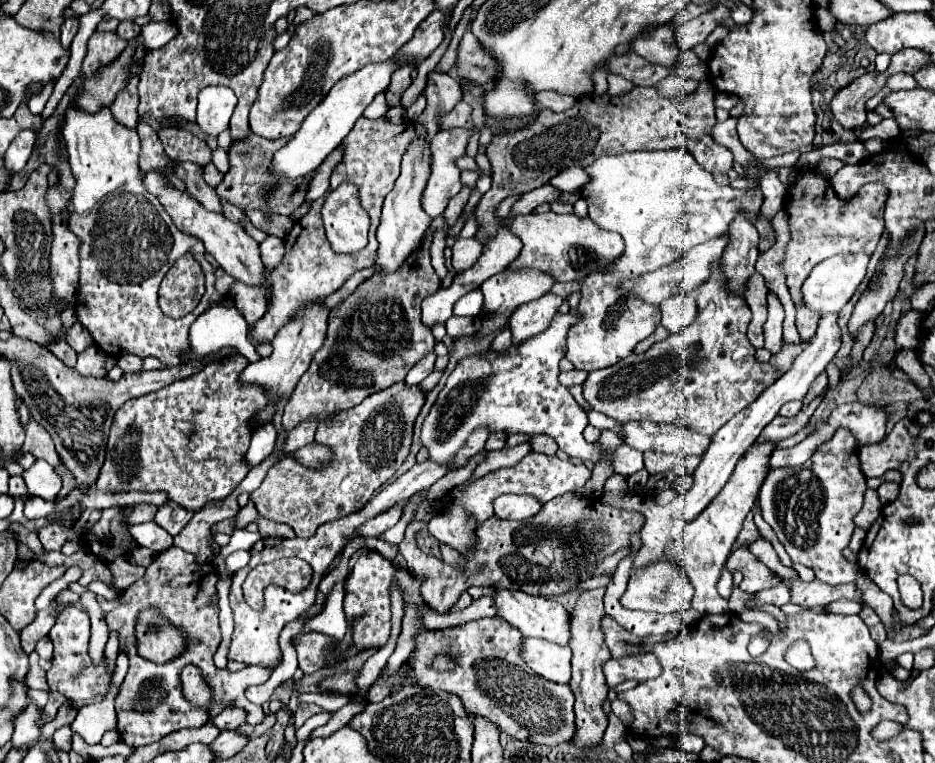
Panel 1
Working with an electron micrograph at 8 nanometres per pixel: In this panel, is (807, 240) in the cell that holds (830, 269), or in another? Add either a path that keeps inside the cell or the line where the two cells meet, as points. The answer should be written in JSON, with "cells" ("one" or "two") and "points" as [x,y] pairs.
{"cells":"two","points":[[821,316],[820,312],[812,311],[803,304],[802,287],[808,275],[814,270],[814,267],[834,255],[850,253],[867,253],[871,255]]}

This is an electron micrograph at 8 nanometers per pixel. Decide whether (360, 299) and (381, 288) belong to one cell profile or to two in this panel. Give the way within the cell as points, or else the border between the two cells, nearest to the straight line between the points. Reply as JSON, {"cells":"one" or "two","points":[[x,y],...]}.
{"cells":"one","points":[[371,298]]}

